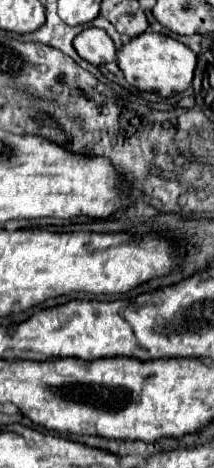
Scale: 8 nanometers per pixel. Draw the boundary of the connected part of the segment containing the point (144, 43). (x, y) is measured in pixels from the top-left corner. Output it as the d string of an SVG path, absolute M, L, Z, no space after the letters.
M143 32L137 38L131 38L123 48L117 52L117 64L125 74L125 80L139 90L155 92L159 96L175 96L185 92L191 86L193 70L197 64L197 56L191 48L183 42L157 34L157 32Z

